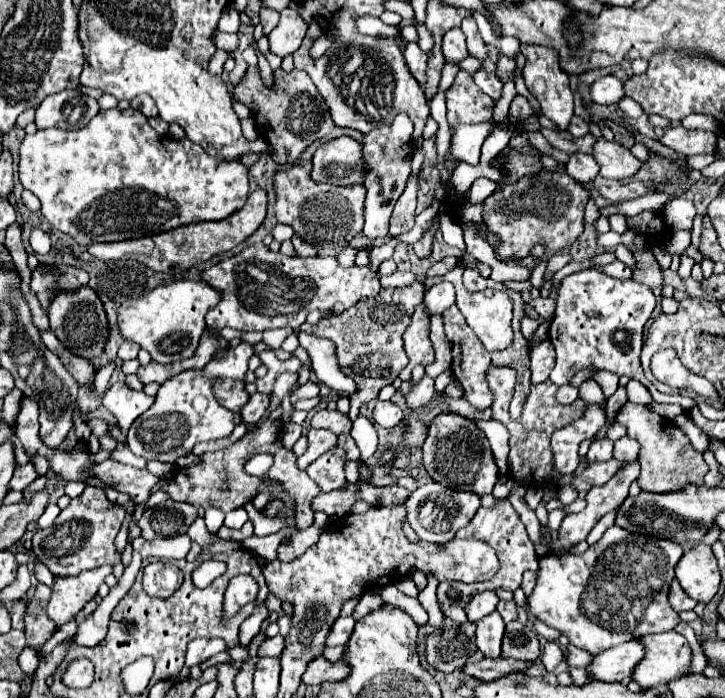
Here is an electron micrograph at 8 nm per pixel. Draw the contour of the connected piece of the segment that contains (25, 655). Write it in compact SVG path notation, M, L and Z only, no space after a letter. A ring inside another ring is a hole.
M25 647L23 651L21 651L21 655L19 655L19 665L23 667L23 671L25 673L31 673L35 667L37 667L37 653L35 653L35 649L33 647Z

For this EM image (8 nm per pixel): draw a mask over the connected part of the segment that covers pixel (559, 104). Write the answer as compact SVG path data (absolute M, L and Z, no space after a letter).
M521 45L521 53L527 59L523 67L523 79L529 93L541 103L541 113L549 117L553 123L557 123L561 131L565 131L573 117L573 93L569 89L569 75L559 67L557 51L539 45Z

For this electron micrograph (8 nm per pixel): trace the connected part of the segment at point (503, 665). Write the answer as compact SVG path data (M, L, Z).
M481 659L477 663L469 663L463 667L463 673L479 679L479 681L493 681L495 677L503 677L511 671L525 671L531 663L513 661L513 659Z

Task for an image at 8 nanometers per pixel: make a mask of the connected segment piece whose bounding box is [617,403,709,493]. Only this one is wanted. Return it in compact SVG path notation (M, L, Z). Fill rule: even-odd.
M625 403L621 407L621 411L617 413L617 421L625 425L627 435L637 439L641 445L641 451L639 451L641 473L637 477L641 491L665 493L665 491L679 491L685 485L703 487L703 477L709 471L709 467L703 459L703 453L693 449L687 435L679 427L675 427L671 421L657 415L649 407L633 405L633 403Z

